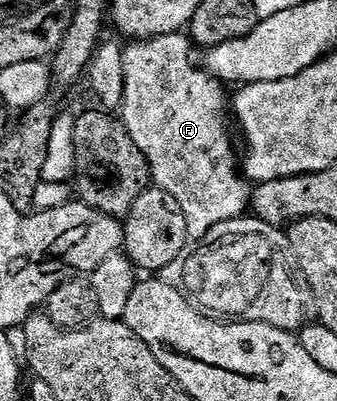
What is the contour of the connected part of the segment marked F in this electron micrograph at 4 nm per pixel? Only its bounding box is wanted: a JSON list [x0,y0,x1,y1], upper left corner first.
[120,32,252,242]

